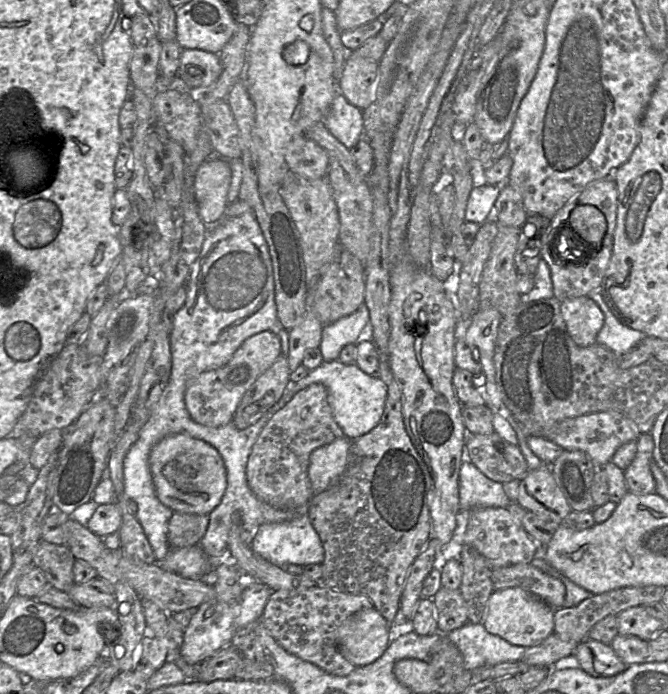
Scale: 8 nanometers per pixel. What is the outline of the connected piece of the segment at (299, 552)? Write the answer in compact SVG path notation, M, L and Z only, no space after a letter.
M307 514L290 521L261 525L251 542L251 549L262 558L280 567L287 564L306 566L322 564L324 549L320 538L313 528Z

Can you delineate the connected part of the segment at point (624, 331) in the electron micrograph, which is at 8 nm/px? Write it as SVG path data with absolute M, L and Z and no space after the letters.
M602 288L592 290L588 297L591 298L604 313L604 323L596 336L596 343L614 352L617 356L625 354L636 347L646 334L623 325L612 313L606 304Z

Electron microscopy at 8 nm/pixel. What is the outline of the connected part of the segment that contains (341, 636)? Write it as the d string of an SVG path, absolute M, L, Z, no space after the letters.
M373 607L350 615L335 631L339 652L355 667L376 661L391 641L390 625Z

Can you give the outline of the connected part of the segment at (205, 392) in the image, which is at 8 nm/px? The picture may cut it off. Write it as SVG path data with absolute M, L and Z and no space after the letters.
M271 330L247 338L224 366L202 372L188 382L185 405L191 418L199 424L213 428L231 422L246 391L276 361L280 354L280 338Z

